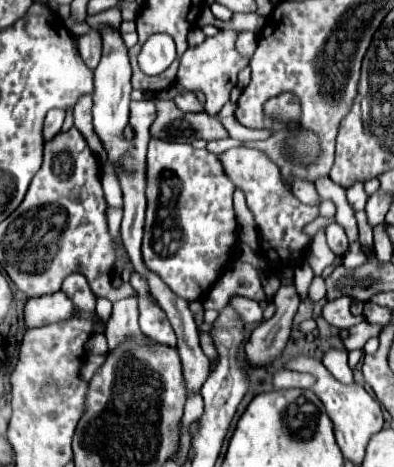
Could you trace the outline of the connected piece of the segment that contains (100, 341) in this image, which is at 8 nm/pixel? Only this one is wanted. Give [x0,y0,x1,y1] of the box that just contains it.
[85,333,108,355]

